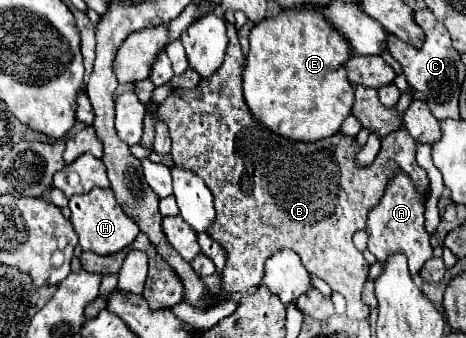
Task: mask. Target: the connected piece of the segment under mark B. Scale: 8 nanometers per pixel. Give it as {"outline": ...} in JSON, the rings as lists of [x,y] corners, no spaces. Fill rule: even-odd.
{"outline":[[[226,21],[226,27],[228,27],[228,49],[226,49],[226,59],[222,67],[210,79],[202,79],[194,89],[174,89],[166,97],[166,101],[158,107],[156,113],[148,111],[144,117],[144,135],[140,145],[152,151],[154,127],[156,123],[164,123],[172,137],[174,165],[198,175],[214,195],[214,207],[216,207],[218,219],[208,233],[228,251],[228,261],[220,281],[218,303],[226,301],[226,297],[232,293],[238,293],[238,291],[244,293],[250,287],[260,285],[264,275],[264,261],[268,259],[268,255],[280,249],[292,249],[300,255],[304,267],[310,273],[326,281],[332,287],[332,291],[338,291],[344,295],[348,303],[346,315],[350,319],[366,319],[370,309],[362,303],[360,295],[366,283],[368,263],[362,257],[362,253],[354,247],[352,235],[364,229],[368,209],[378,205],[380,197],[384,195],[386,181],[392,177],[394,169],[400,167],[406,173],[410,173],[412,181],[422,191],[428,187],[428,175],[416,163],[416,143],[414,139],[410,139],[410,133],[406,129],[400,129],[382,141],[382,149],[370,167],[358,167],[354,163],[358,149],[352,137],[342,137],[340,133],[336,133],[316,143],[296,143],[280,135],[274,135],[264,125],[252,119],[242,99],[242,69],[246,65],[246,59],[240,51],[238,29],[228,21]]]}

